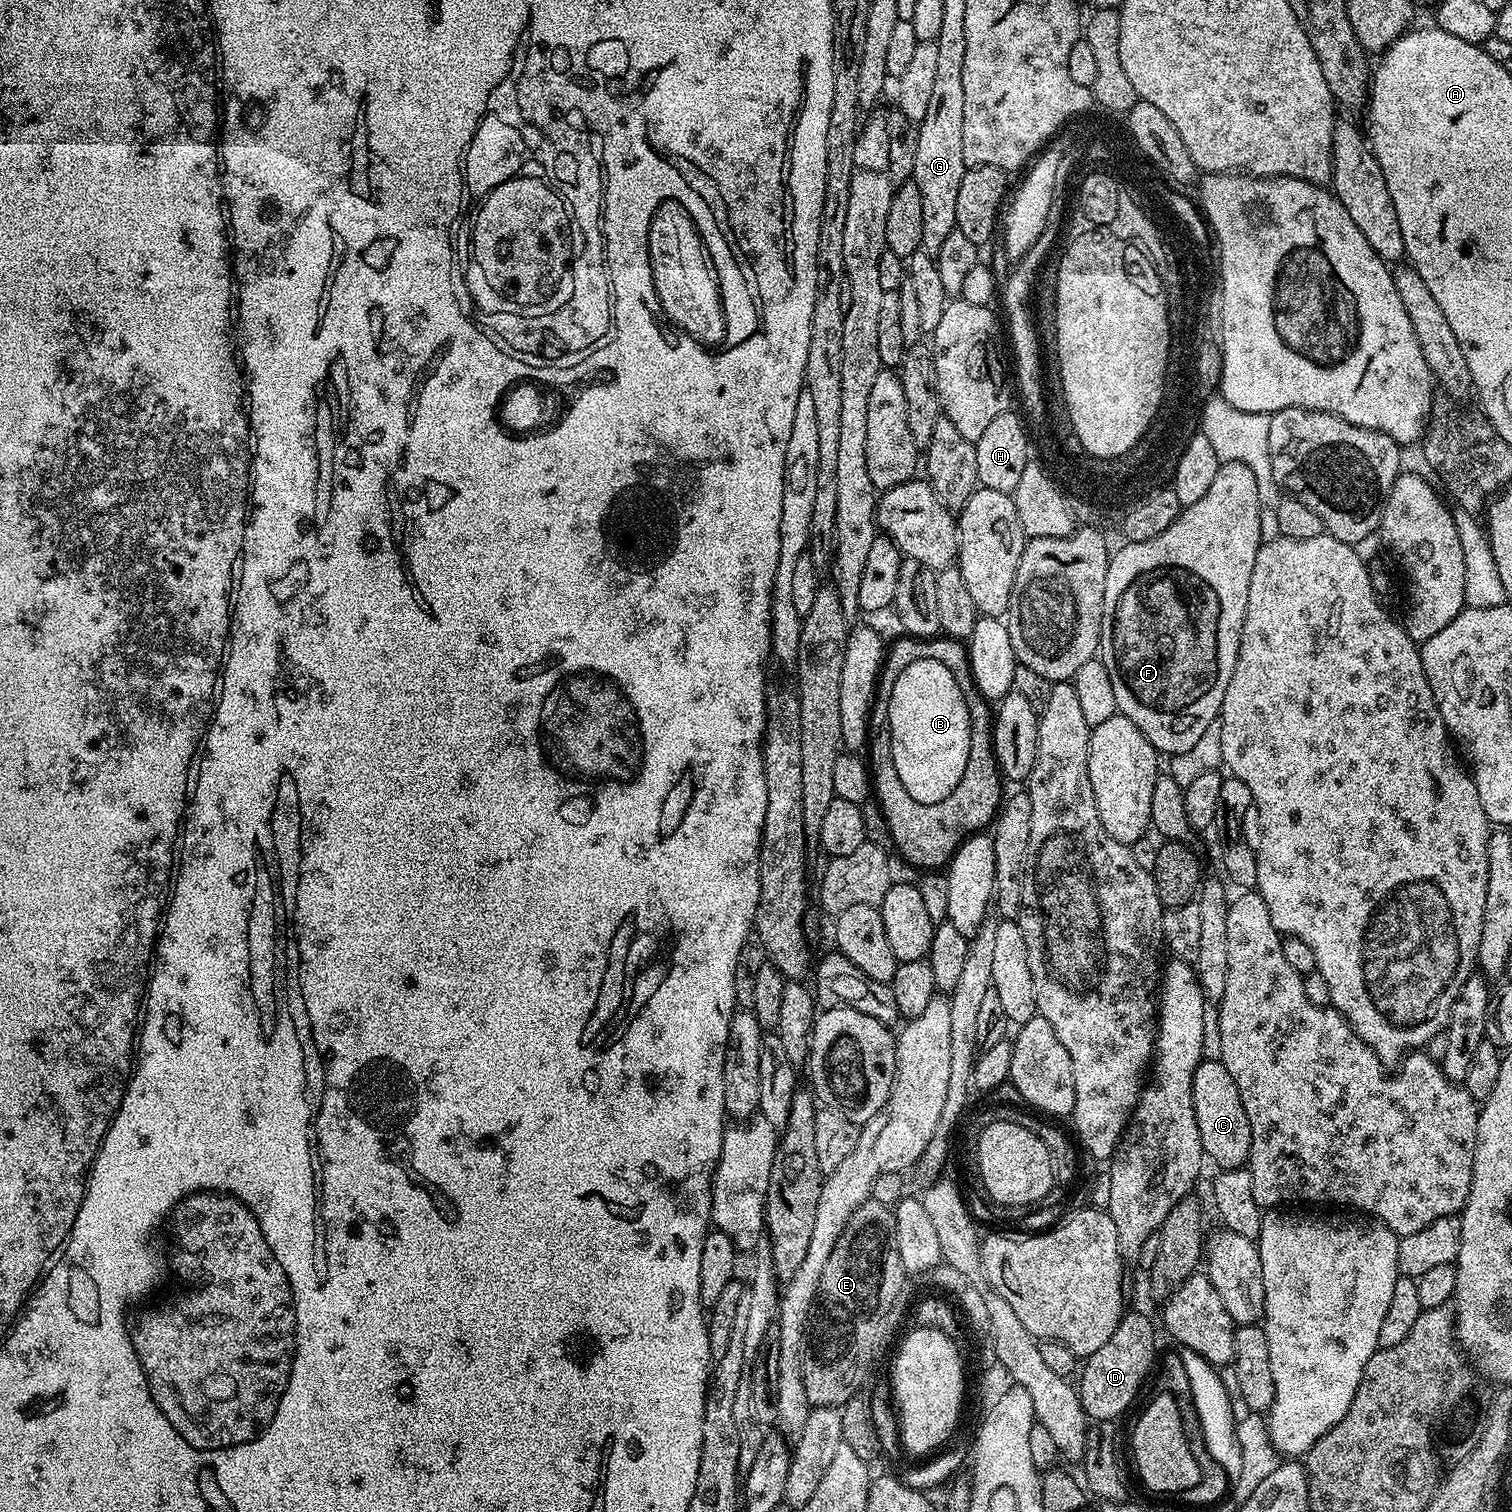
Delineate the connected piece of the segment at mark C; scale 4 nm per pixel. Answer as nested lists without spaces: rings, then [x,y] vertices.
[[[1218,1060],[1200,1061],[1200,1065],[1192,1075],[1192,1097],[1194,1098],[1194,1118],[1198,1118],[1198,1138],[1202,1138],[1202,1150],[1209,1161],[1217,1165],[1217,1169],[1242,1168],[1247,1165],[1250,1154],[1250,1118],[1246,1118],[1246,1106],[1242,1102],[1242,1094],[1238,1094],[1238,1086],[1234,1086],[1234,1078],[1230,1078],[1230,1070]]]

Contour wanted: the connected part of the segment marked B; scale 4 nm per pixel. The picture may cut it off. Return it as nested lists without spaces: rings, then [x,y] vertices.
[[[934,658],[910,662],[910,666],[898,674],[894,690],[886,698],[886,711],[894,770],[898,770],[898,778],[902,786],[906,786],[906,794],[910,794],[916,804],[942,802],[954,790],[954,786],[962,782],[962,770],[966,770],[966,762],[970,758],[970,714],[962,698],[962,690],[958,690],[958,682],[954,682],[954,674],[950,674],[950,670],[946,670],[946,666]]]

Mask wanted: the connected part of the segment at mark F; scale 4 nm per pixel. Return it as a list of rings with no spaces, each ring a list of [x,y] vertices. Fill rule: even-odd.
[[[1237,460],[1221,463],[1218,474],[1214,474],[1214,483],[1198,502],[1187,505],[1180,517],[1158,538],[1150,542],[1137,544],[1125,543],[1111,553],[1106,570],[1106,586],[1104,587],[1104,605],[1102,606],[1102,634],[1100,635],[1100,651],[1098,658],[1110,670],[1110,683],[1114,686],[1114,698],[1119,715],[1130,718],[1142,734],[1155,746],[1157,753],[1175,754],[1185,752],[1206,732],[1206,726],[1217,723],[1222,698],[1226,694],[1226,686],[1230,686],[1230,678],[1234,674],[1234,666],[1238,662],[1238,646],[1242,626],[1246,618],[1246,598],[1250,594],[1250,574],[1254,574],[1254,558],[1258,554],[1262,541],[1260,538],[1260,499],[1258,498],[1258,482],[1254,482],[1254,474],[1250,474],[1250,466]]]

